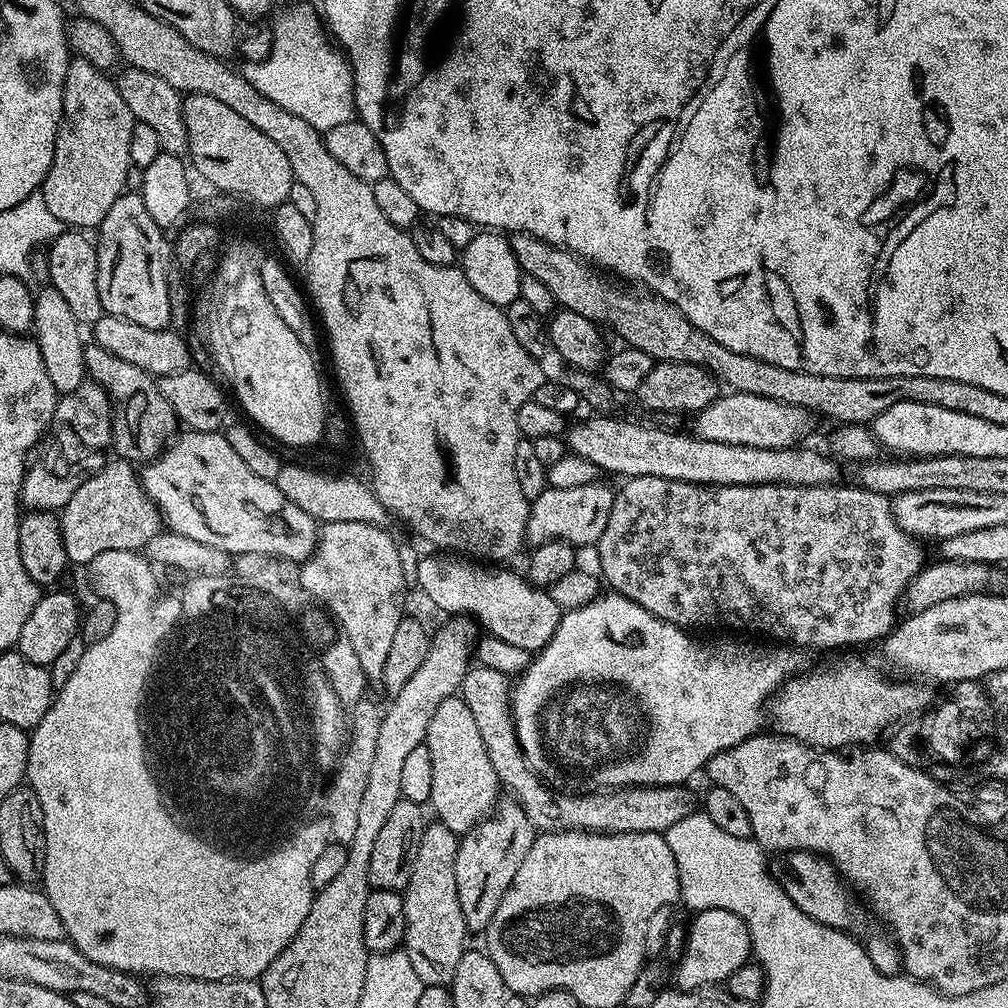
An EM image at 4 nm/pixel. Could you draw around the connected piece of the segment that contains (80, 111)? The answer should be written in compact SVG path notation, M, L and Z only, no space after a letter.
M79 58L69 59L64 119L56 135L52 165L42 185L46 207L69 229L99 229L106 210L125 191L127 170L132 164L130 134L137 122L107 71Z

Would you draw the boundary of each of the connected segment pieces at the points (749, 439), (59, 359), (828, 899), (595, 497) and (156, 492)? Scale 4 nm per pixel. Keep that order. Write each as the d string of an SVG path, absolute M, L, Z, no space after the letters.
M729 391L728 396L713 399L701 412L695 413L695 435L702 440L722 442L734 446L754 446L766 450L794 448L805 443L812 432L813 413L807 408L790 405L774 398L762 398L758 394L742 394Z
M44 286L33 297L32 305L32 338L36 341L39 353L42 354L43 365L46 366L56 390L67 394L85 383L87 372L84 366L84 341L80 338L81 325L74 318L66 298L50 286Z
M788 850L771 861L770 871L772 877L782 886L782 890L786 890L794 906L798 906L798 910L806 913L811 920L837 930L847 929L847 924L852 920L853 893L828 857L820 856L816 852Z
M603 482L566 489L545 488L536 500L531 501L528 509L527 539L533 545L544 544L548 540L567 540L573 546L595 545L602 538L602 530L606 530L613 495L613 489L608 489Z
M181 431L179 435L165 447L159 456L147 461L147 463L143 465L143 468L142 483L144 493L156 503L156 507L160 510L163 523L167 525L171 531L181 532L186 538L194 538L194 542L202 542L206 546L214 546L218 550L222 550L233 556L241 556L249 552L250 554L274 555L280 559L288 559L295 562L303 562L312 557L312 551L316 548L316 541L318 539L318 521L310 514L306 514L306 510L294 506L294 502L287 500L278 490L275 480L258 478L258 474L254 474L254 470L250 470L250 466L246 466L246 462L242 462L242 458L238 458L238 454L234 454L234 449L230 447L227 435L221 434L220 432Z

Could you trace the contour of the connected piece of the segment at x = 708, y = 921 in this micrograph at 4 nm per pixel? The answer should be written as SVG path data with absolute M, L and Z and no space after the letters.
M717 908L696 912L693 917L692 925L687 925L684 951L678 961L680 969L676 972L676 980L680 984L677 985L684 990L723 985L728 976L749 963L752 956L746 922L742 922L742 918L730 910Z

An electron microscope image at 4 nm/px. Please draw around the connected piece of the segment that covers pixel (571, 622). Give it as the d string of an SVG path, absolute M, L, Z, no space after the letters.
M623 598L600 599L595 599L589 607L574 608L561 615L554 638L545 648L535 653L534 662L529 663L526 672L520 673L510 692L512 721L516 735L520 737L520 748L532 771L549 786L588 784L584 786L596 790L615 790L619 787L652 788L656 784L683 785L688 782L684 780L690 779L699 768L701 771L708 760L714 758L714 754L757 735L761 731L760 723L766 720L766 698L771 697L780 684L797 671L796 656L792 653L795 651L791 647L769 646L767 643L747 644L744 640L695 640L691 631L650 614L650 610L642 610L638 602Z

